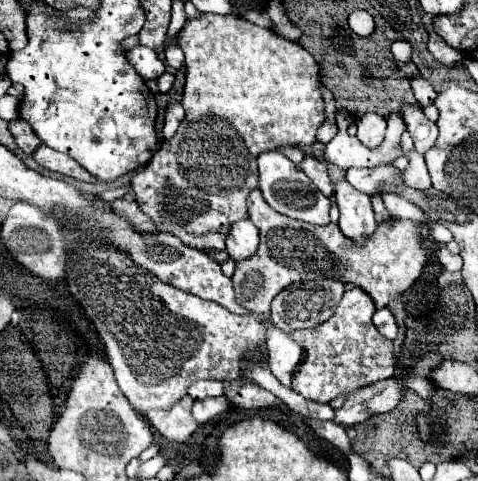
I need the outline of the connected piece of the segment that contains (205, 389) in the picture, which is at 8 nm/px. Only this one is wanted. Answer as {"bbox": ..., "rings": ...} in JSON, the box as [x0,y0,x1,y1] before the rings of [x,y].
{"bbox":[189,380,227,400],"rings":[[[197,380],[189,386],[189,396],[193,400],[225,396],[225,392],[227,392],[227,386],[223,382],[215,382],[215,380]]]}

